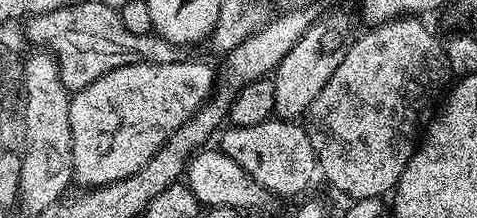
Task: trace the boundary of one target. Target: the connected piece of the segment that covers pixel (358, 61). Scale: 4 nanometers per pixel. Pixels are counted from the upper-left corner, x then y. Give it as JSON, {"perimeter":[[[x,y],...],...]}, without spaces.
{"perimeter":[[[402,16],[365,30],[369,32],[350,43],[343,62],[339,62],[339,70],[331,74],[327,86],[319,90],[319,98],[315,98],[309,107],[307,131],[311,146],[314,147],[316,167],[321,176],[325,175],[326,182],[335,191],[350,196],[350,201],[385,198],[396,189],[419,143],[421,115],[428,110],[429,103],[437,95],[442,95],[446,87],[445,49],[442,41],[439,38],[437,41],[436,34],[421,20],[424,19]]]}

